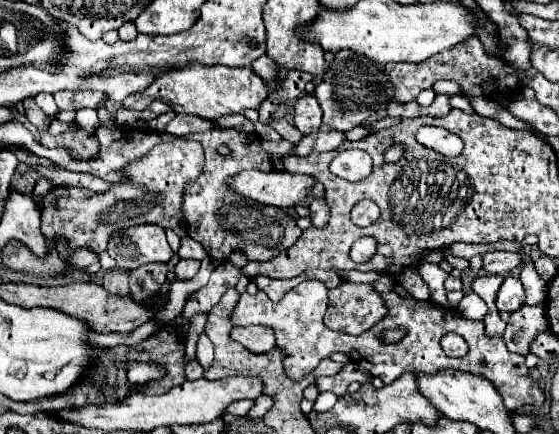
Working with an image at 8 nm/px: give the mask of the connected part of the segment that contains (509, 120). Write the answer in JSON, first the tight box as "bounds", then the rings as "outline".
{"bounds":[472,97,540,137],"outline":[[[474,97],[474,101],[472,101],[472,107],[474,107],[474,111],[478,113],[478,115],[484,115],[484,117],[490,117],[490,119],[496,119],[496,121],[500,121],[502,125],[506,125],[506,127],[512,127],[512,129],[526,129],[526,131],[530,131],[532,135],[536,135],[536,137],[540,137],[538,135],[538,131],[534,129],[534,127],[530,127],[528,123],[524,123],[524,121],[520,121],[520,119],[516,119],[506,107],[502,107],[502,105],[498,105],[496,101],[492,101],[492,99],[484,99],[484,97]]]}

